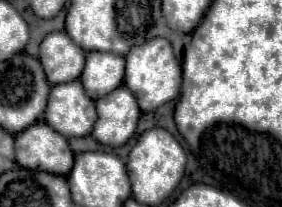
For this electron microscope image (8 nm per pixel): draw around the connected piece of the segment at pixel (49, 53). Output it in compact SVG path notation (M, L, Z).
M64 31L44 37L40 43L40 63L52 85L74 81L84 69L84 51Z

